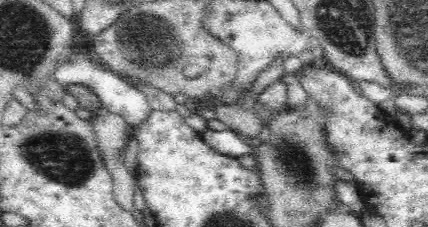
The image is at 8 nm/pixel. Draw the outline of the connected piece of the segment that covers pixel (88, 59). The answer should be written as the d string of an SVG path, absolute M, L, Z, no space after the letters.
M84 47L84 49L78 49L76 53L78 53L78 57L76 57L76 61L72 61L72 63L64 63L64 57L58 61L58 65L56 65L56 69L54 69L54 79L58 81L58 85L60 85L60 87L68 87L68 85L88 87L94 95L98 95L98 99L100 99L100 103L102 103L102 109L124 117L124 121L126 121L128 127L130 127L128 133L130 133L130 137L134 137L134 127L142 125L142 123L148 119L148 115L154 111L154 109L150 107L150 103L146 101L146 97L144 97L138 89L134 89L132 83L124 81L122 75L110 71L106 65L102 65L100 61L96 61L96 57L94 57L86 47Z

